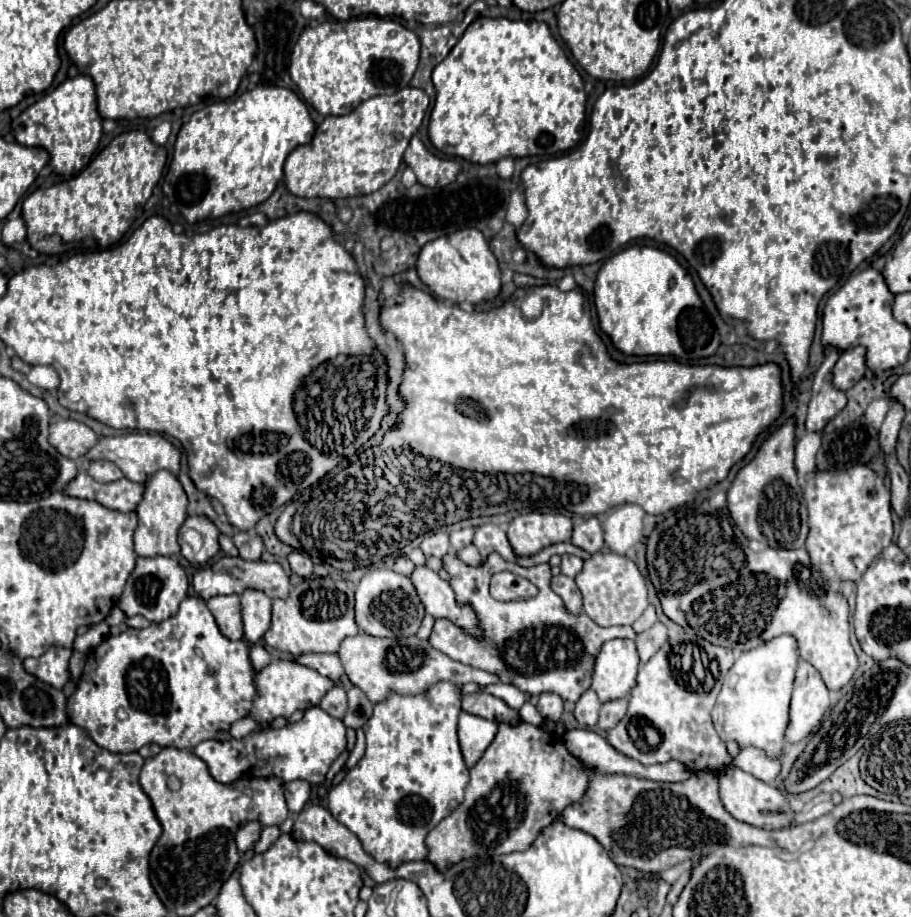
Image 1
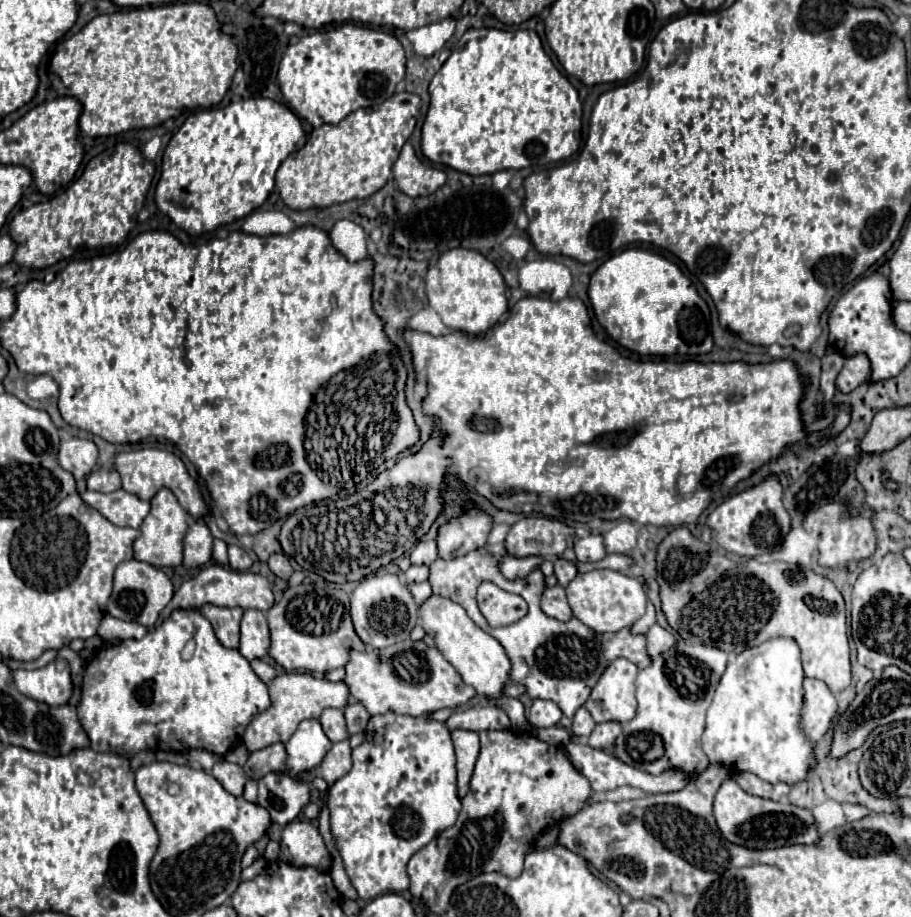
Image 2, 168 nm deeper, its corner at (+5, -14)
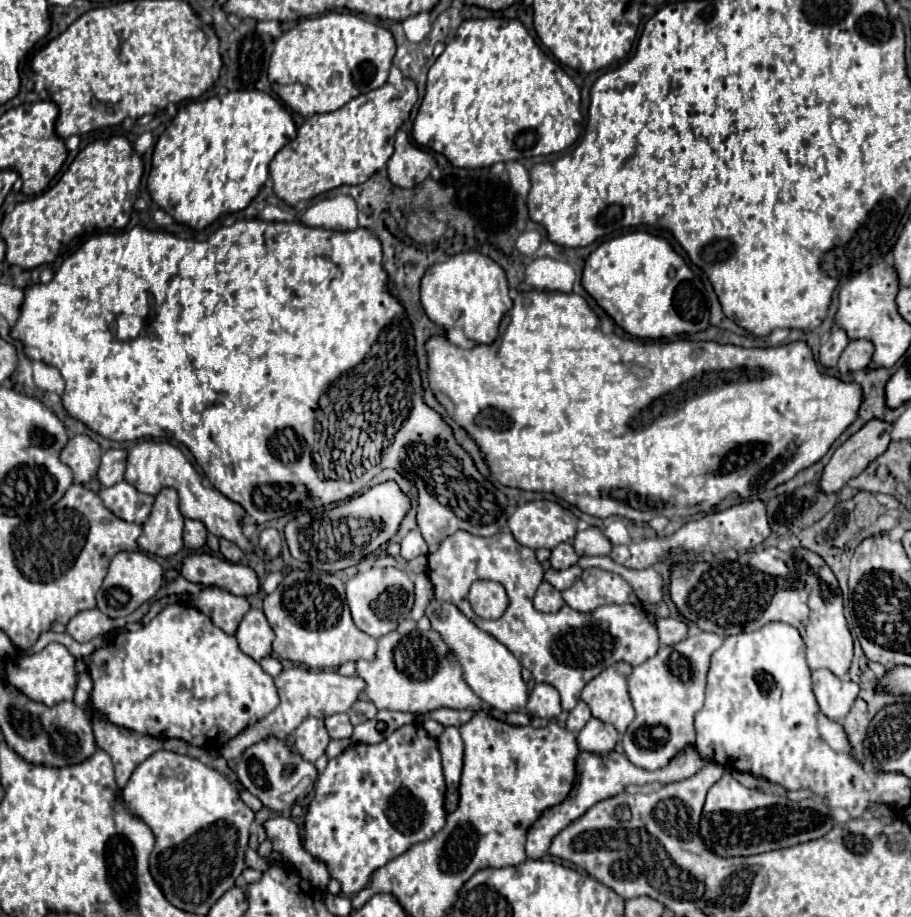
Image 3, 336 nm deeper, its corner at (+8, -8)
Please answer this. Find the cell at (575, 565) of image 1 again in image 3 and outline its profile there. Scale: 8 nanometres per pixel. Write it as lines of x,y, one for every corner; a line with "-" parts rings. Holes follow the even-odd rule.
564,542
564,544
558,544
554,550
552,550
552,556
550,556
550,564
552,568
556,570
564,570
564,568
570,568
578,562
578,554
574,552
572,544

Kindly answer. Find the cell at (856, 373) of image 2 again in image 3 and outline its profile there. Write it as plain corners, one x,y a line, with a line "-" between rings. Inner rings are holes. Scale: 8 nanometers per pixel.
852,340
838,360
838,370
842,374
866,368
872,362
874,344
870,340

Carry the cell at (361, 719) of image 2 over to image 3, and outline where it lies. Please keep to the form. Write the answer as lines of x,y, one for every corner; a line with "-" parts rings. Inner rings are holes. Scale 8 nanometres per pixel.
358,700
352,708
350,708
350,712
348,712
348,716
350,716
350,720
352,720
352,724
356,726
356,724
362,724
362,722
366,722
366,720
372,720
374,716
376,716
376,706
372,704
372,702
366,702
366,700

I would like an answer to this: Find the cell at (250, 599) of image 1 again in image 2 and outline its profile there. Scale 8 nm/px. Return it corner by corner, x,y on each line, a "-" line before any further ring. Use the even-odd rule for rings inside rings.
245,610
241,620
241,644
239,652
247,660
263,658
269,648
269,628
267,618
261,610

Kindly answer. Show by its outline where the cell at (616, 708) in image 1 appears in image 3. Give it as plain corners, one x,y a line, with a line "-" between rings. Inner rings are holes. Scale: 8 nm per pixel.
598,718
588,720
588,724
576,734
578,748
584,752
596,752
604,756
604,752
612,752
618,742
618,732
612,724
604,724

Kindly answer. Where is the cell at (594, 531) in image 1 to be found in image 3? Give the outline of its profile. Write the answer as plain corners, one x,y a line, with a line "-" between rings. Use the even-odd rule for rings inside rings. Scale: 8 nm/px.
588,528
576,532
572,546
578,556
608,556
612,550
612,544
608,544
608,538
602,534
600,528

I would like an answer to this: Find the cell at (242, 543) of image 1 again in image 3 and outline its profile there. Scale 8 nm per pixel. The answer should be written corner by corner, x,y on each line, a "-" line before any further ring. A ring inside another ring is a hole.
220,538
220,552
222,552
222,556
224,556
226,560
230,560
230,562
240,562
240,558
244,556
244,552
242,552
234,542
230,542
230,540
226,540
226,538

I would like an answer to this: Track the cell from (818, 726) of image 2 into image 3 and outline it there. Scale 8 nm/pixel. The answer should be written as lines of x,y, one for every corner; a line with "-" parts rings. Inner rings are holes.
828,670
812,672
812,682
820,710
830,720
842,720
850,712
860,690
856,682
842,680

